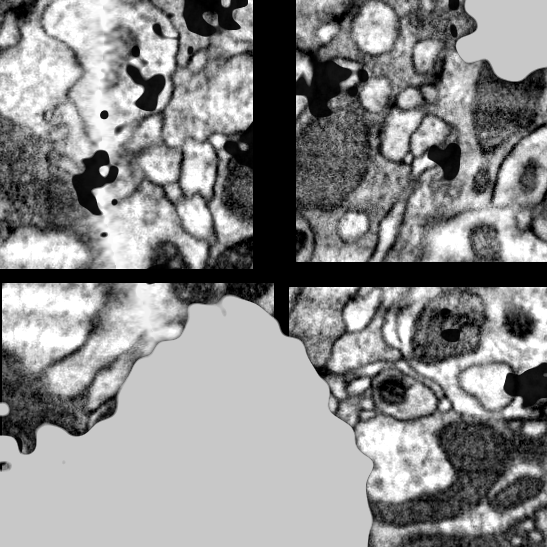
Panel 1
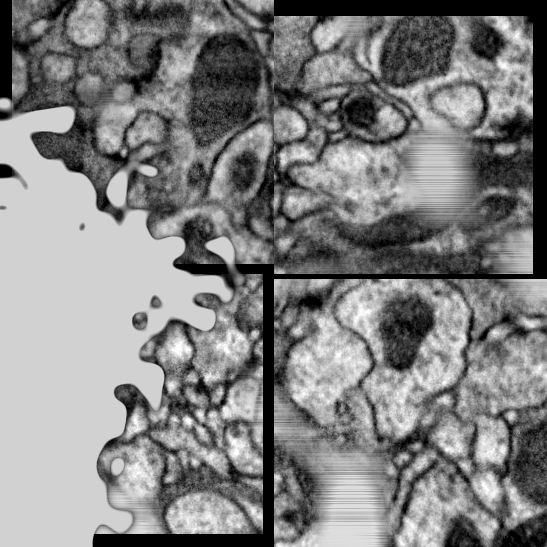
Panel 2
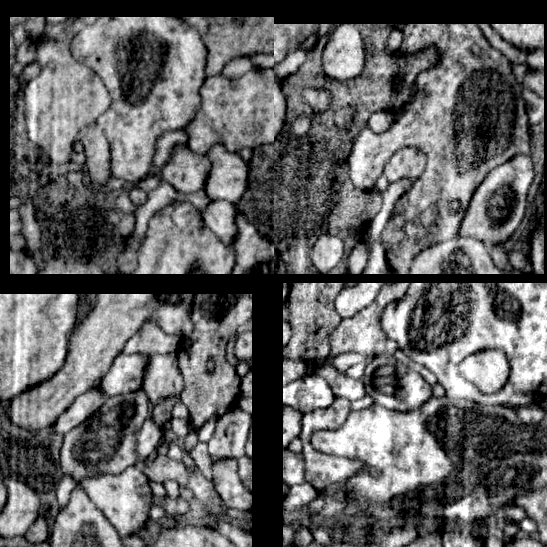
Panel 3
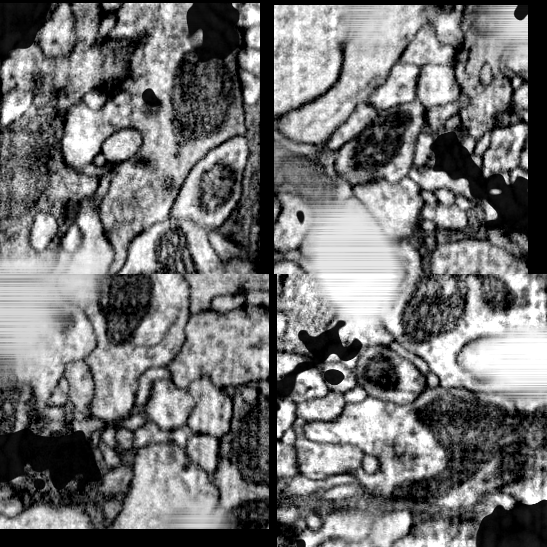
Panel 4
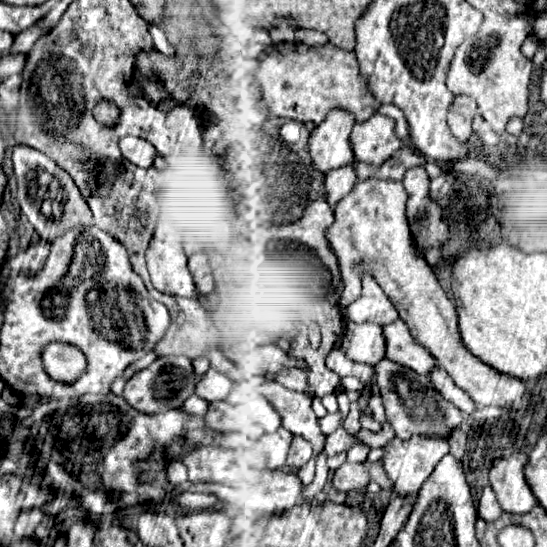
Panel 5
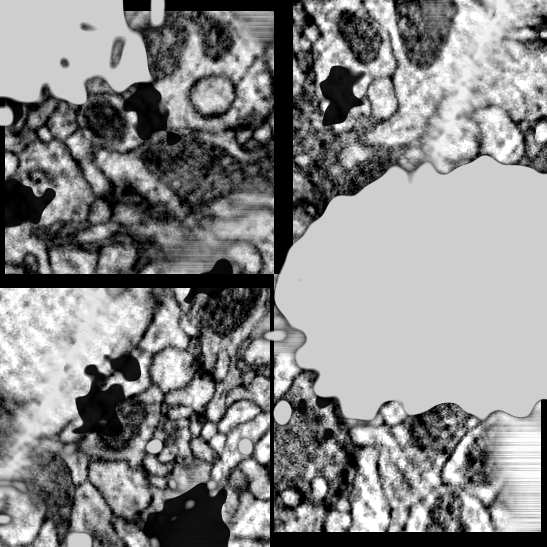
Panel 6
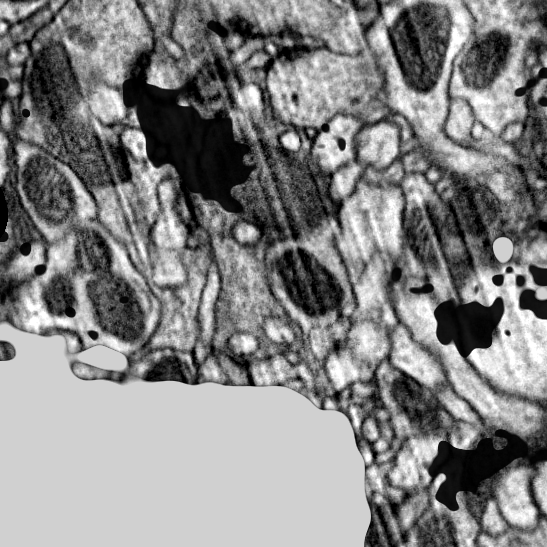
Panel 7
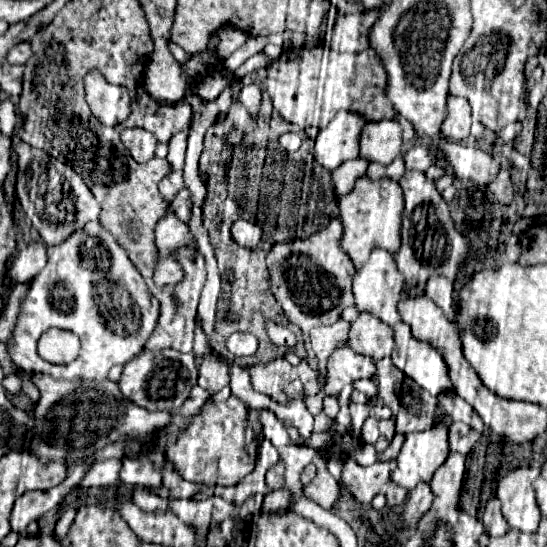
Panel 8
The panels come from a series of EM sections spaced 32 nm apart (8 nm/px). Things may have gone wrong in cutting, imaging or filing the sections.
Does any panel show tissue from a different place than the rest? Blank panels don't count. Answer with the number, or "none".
none

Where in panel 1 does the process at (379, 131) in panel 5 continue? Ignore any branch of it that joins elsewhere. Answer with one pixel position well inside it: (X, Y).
(163, 167)

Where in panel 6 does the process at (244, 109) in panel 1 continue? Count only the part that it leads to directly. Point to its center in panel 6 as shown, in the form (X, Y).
(529, 81)

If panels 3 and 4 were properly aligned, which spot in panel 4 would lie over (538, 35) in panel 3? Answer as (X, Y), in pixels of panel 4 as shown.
(255, 15)

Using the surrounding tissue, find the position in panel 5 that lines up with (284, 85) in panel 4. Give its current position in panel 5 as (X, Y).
(516, 346)

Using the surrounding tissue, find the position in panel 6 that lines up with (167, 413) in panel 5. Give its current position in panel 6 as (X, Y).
(106, 150)

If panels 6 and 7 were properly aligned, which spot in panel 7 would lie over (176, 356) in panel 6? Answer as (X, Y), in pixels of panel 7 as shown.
(362, 334)

